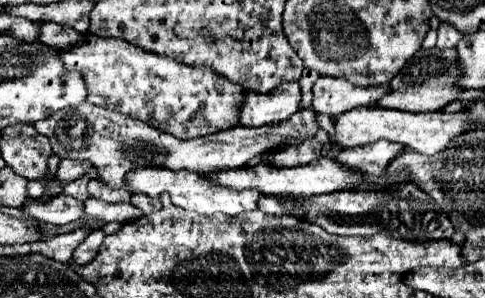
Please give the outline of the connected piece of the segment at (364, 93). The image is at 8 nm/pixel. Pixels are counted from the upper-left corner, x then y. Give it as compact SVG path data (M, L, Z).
M320 76L312 88L314 92L314 110L336 116L338 112L346 112L346 108L358 108L358 106L374 106L384 94L388 84L374 86L374 88L362 88L354 86L348 80L334 78L334 76Z

